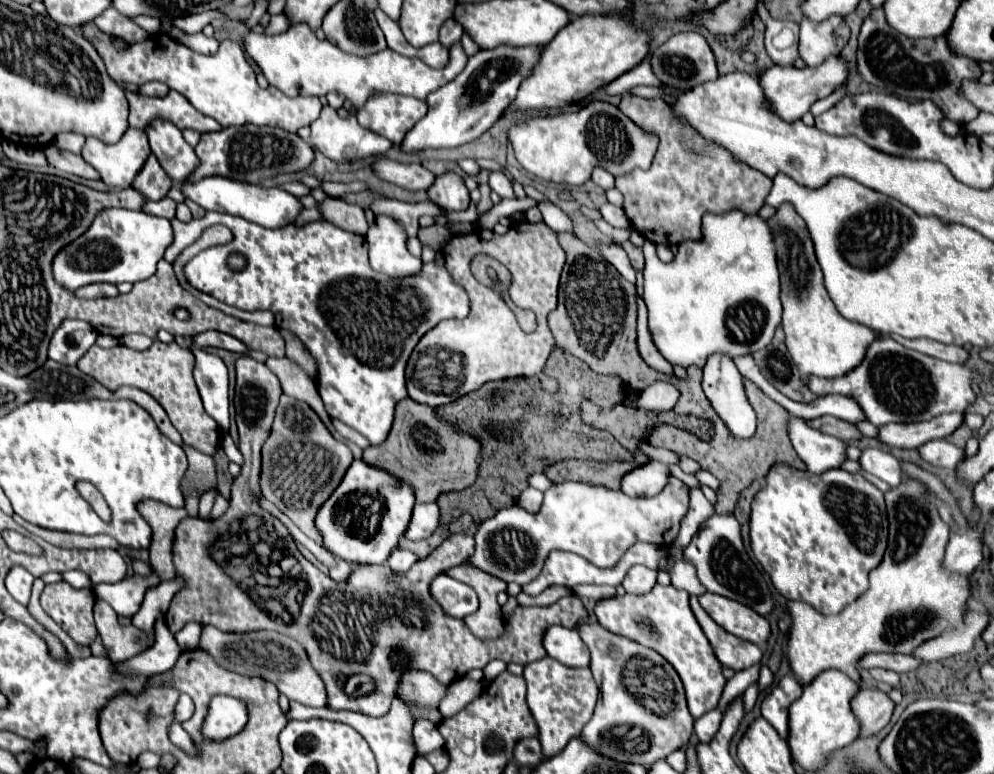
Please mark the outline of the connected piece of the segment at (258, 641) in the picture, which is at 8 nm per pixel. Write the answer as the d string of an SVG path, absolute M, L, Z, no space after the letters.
M205 625L199 649L207 651L221 667L239 675L257 675L273 681L279 693L291 701L305 703L309 707L327 707L327 689L323 679L313 669L305 649L295 639L275 631L251 631L251 633L225 633L217 627Z

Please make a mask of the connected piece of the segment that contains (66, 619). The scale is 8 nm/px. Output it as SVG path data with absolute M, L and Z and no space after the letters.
M65 581L45 586L41 593L41 605L49 617L69 633L77 643L91 645L97 637L93 623L93 589L69 589Z

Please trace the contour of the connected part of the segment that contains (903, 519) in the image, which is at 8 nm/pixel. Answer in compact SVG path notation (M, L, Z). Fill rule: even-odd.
M903 477L903 481L889 489L885 493L885 505L887 505L887 519L889 519L889 541L883 555L883 561L869 573L871 587L865 595L857 597L851 605L847 605L837 615L823 615L817 609L813 609L809 603L791 601L789 613L791 613L791 633L787 639L787 661L793 669L793 673L803 681L811 683L819 673L827 669L839 669L853 677L853 681L859 681L857 673L857 661L865 653L905 653L909 655L917 645L939 637L945 629L957 627L965 613L965 603L971 595L971 583L965 575L947 573L943 567L943 555L949 541L949 525L941 519L937 507L927 497L927 485L913 477Z

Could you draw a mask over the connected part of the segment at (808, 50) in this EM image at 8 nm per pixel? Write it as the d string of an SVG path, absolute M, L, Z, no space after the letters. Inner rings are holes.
M839 15L819 23L803 17L799 27L799 57L809 67L819 65L829 55L839 55L849 39L849 25Z

